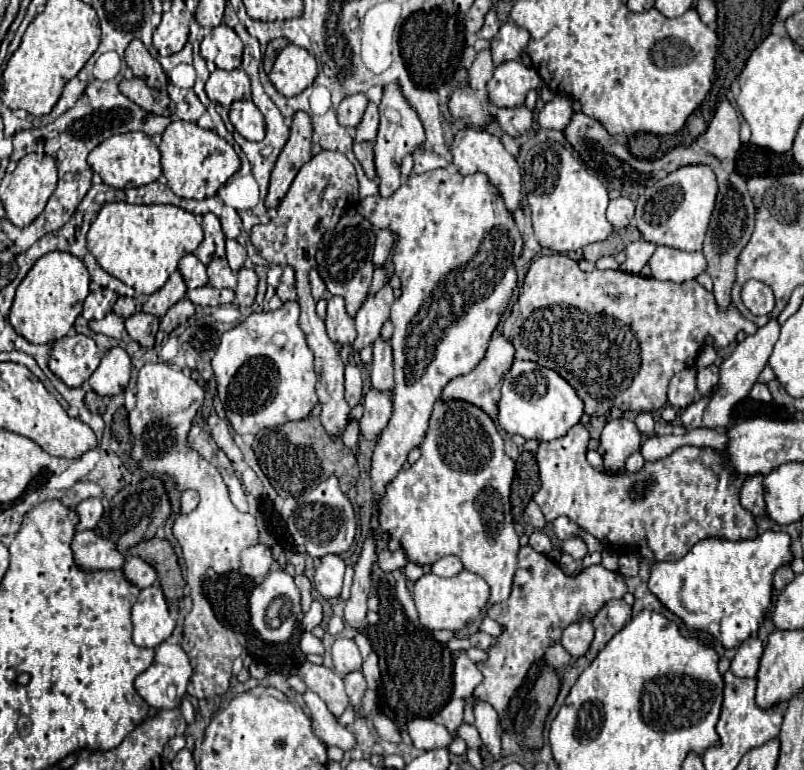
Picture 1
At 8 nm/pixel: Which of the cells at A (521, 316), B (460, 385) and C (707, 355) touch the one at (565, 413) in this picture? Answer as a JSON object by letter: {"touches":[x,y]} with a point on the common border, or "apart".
{"A":{"touches":[560,375]},"B":{"touches":[500,391]},"C":"apart"}

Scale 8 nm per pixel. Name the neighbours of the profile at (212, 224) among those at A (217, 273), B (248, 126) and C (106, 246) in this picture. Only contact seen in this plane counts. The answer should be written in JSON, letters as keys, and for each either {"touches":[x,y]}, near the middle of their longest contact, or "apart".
{"A":{"touches":[215,258]},"B":"apart","C":{"touches":[202,240]}}

